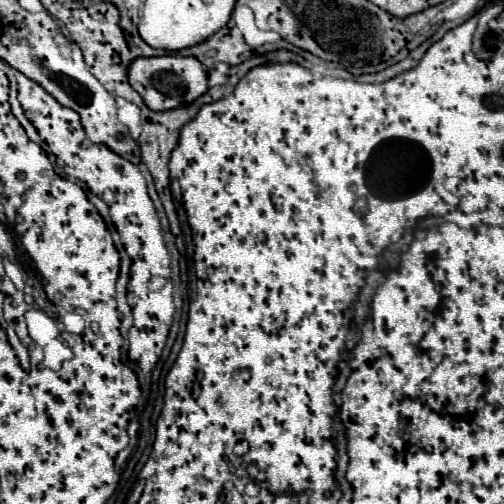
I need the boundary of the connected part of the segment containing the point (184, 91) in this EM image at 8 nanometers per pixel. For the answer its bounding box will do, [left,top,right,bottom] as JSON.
[127,56,207,110]

